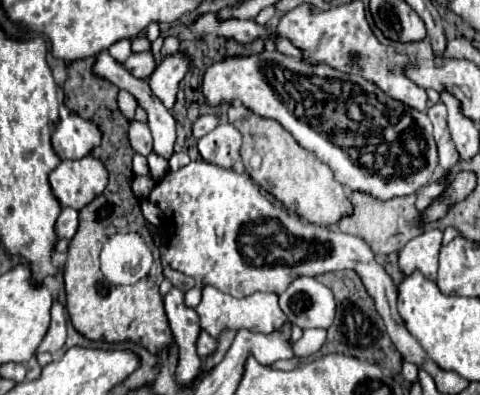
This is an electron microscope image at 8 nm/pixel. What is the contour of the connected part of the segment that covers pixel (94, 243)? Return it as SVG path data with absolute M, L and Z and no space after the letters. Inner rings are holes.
M90 58L90 64L88 60L76 60L68 66L68 80L64 84L64 104L78 116L86 120L94 120L100 126L104 140L98 148L92 150L92 156L104 162L104 166L110 172L110 182L100 196L96 196L88 206L80 210L80 226L76 236L70 240L68 260L64 266L66 308L70 314L72 326L88 340L92 342L104 340L110 344L134 342L144 346L148 352L160 356L160 354L168 354L172 344L172 330L164 312L162 296L158 292L158 286L164 280L160 266L158 270L152 270L150 276L130 286L112 286L104 280L100 272L98 256L100 256L102 244L114 232L130 232L130 230L140 232L150 242L150 246L152 246L152 234L140 212L140 202L130 188L132 186L132 156L134 156L134 150L128 142L130 122L122 116L122 112L116 106L118 88L110 84L108 80L96 78L92 74L94 60L96 58ZM88 68L90 68L90 76L88 76ZM86 78L90 88L86 86Z

